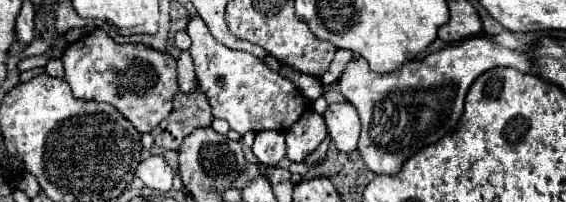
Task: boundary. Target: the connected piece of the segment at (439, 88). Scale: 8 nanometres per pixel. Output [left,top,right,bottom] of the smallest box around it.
[338,36,534,174]

